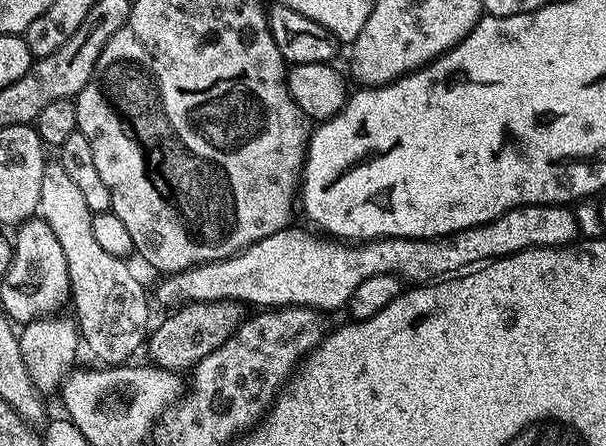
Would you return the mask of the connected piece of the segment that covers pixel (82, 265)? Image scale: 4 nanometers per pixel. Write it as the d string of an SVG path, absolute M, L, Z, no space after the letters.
M51 163L46 166L43 170L43 178L41 179L41 199L39 200L39 212L38 216L42 217L45 223L49 223L49 227L53 231L53 236L57 238L57 243L61 243L61 251L65 251L65 263L67 264L67 270L69 271L69 279L71 280L71 293L69 296L70 302L75 303L75 313L73 312L74 320L79 326L79 335L82 344L96 357L96 362L102 363L107 367L114 367L116 365L122 365L124 363L130 362L131 357L135 352L142 350L144 348L145 342L149 336L149 324L147 325L147 297L149 301L149 293L143 290L143 285L141 282L135 278L135 273L133 270L127 266L128 262L121 257L114 257L109 255L109 251L104 251L100 245L97 243L97 239L93 235L93 223L91 222L91 212L89 211L89 206L85 204L85 198L81 195L81 190L75 186L75 184L69 180L69 175L65 175L65 171L59 164Z

